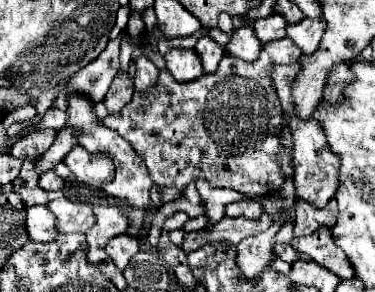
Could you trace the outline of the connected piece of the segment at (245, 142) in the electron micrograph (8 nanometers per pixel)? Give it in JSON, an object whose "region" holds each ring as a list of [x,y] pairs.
{"region":[[[279,39],[263,45],[261,57],[245,63],[239,57],[225,55],[219,63],[219,69],[211,75],[201,75],[193,81],[179,83],[175,81],[167,69],[161,69],[159,81],[151,93],[133,95],[133,101],[121,109],[117,115],[109,115],[101,119],[101,123],[123,139],[127,139],[133,149],[143,157],[153,183],[161,189],[163,201],[171,203],[173,197],[179,197],[185,187],[197,179],[207,181],[211,187],[229,187],[245,197],[265,197],[267,193],[279,189],[283,183],[283,175],[277,163],[279,151],[279,125],[281,125],[281,105],[271,81],[271,65],[291,65],[301,57],[299,47],[289,39]]]}

